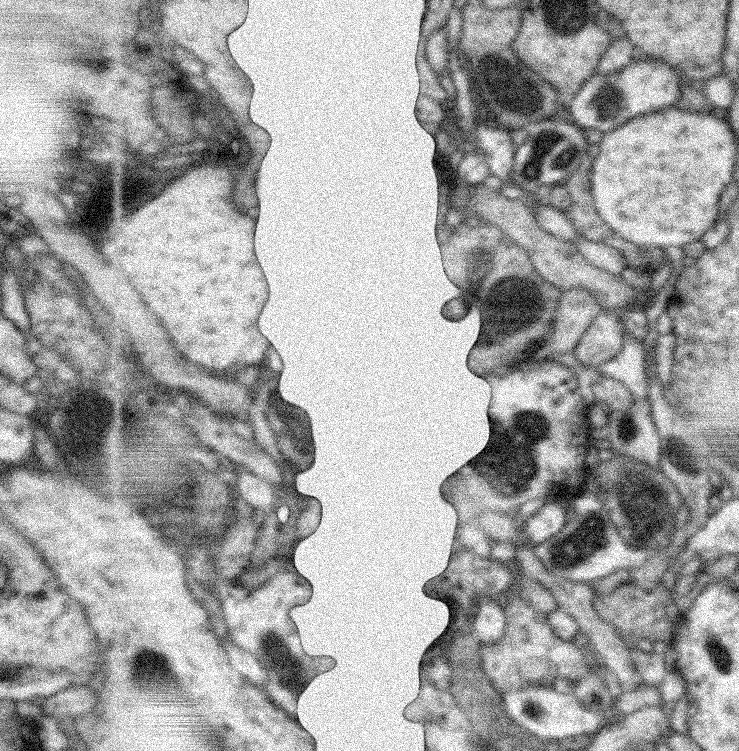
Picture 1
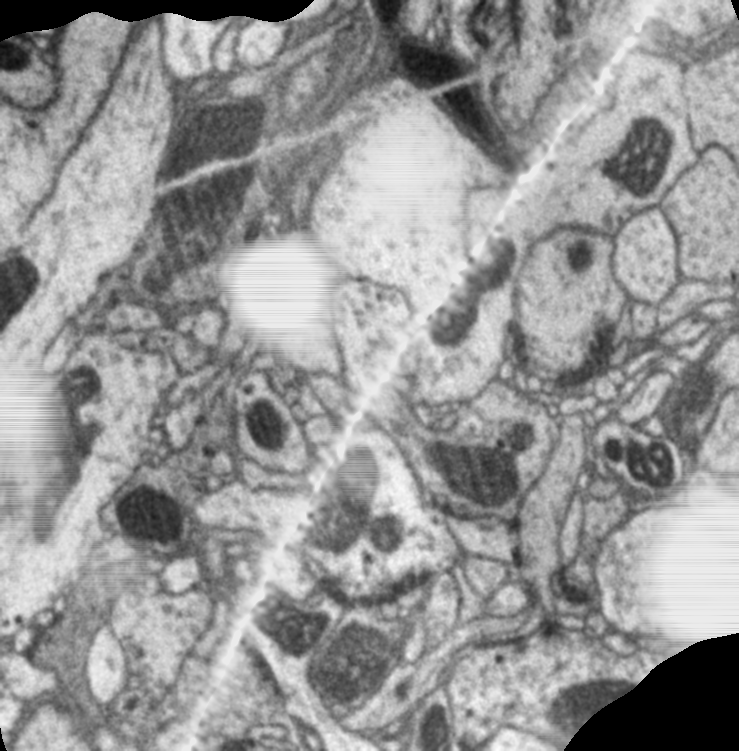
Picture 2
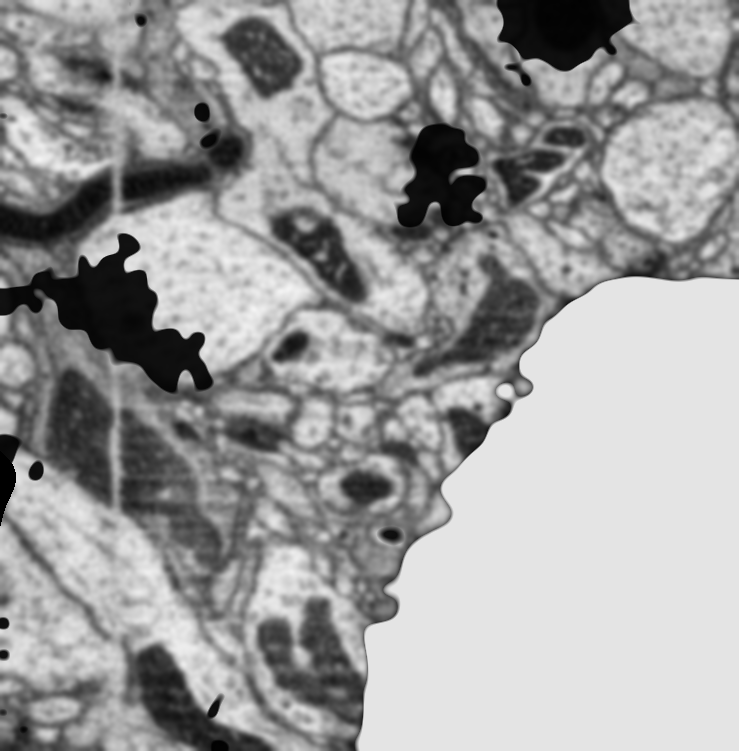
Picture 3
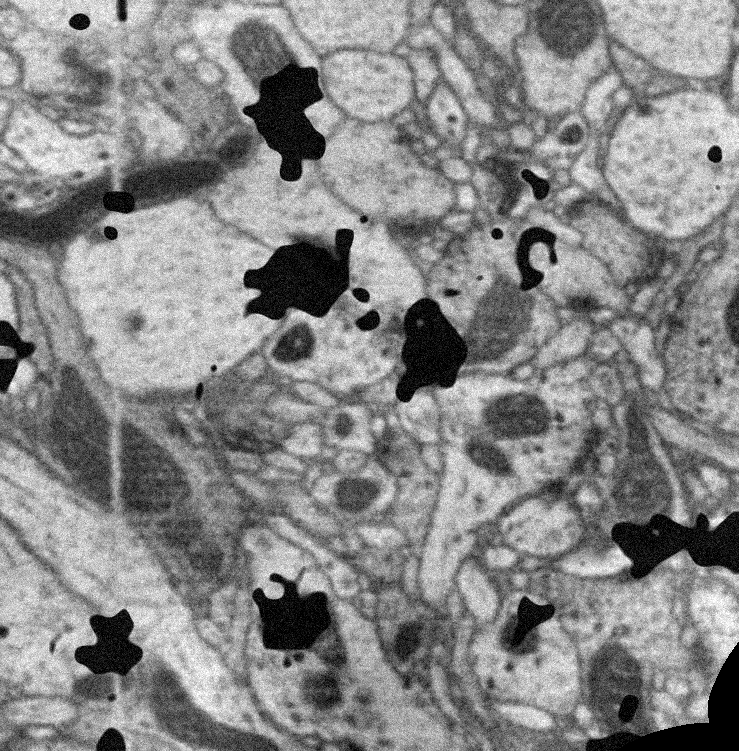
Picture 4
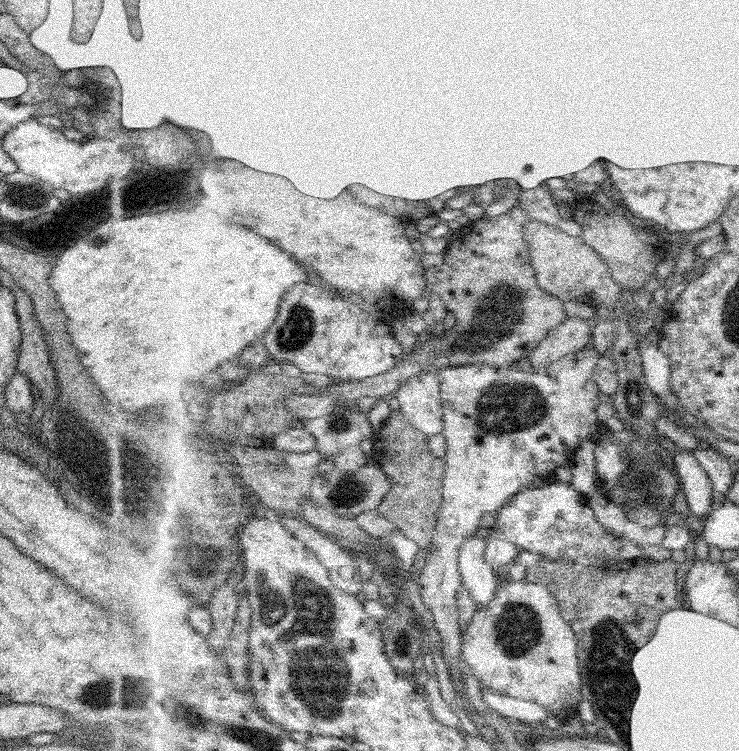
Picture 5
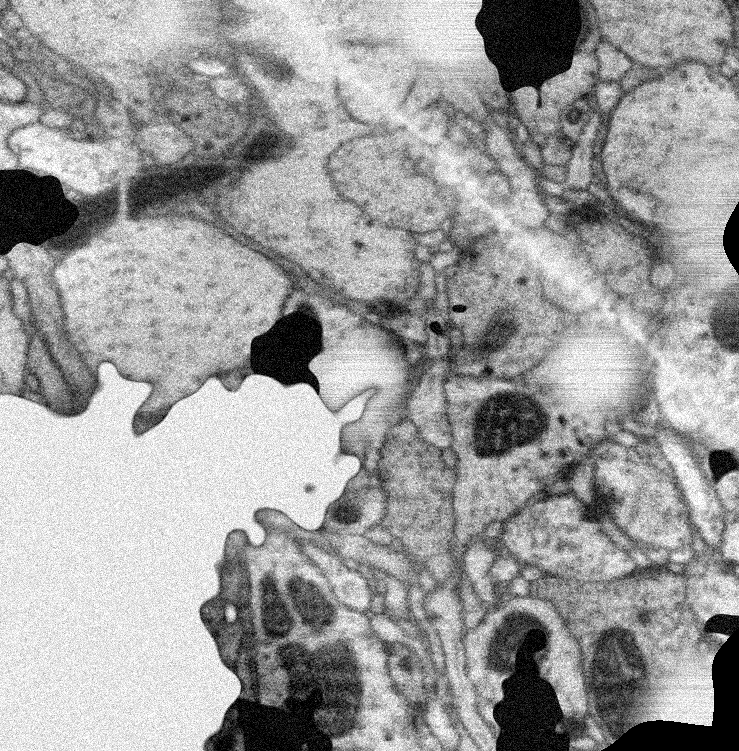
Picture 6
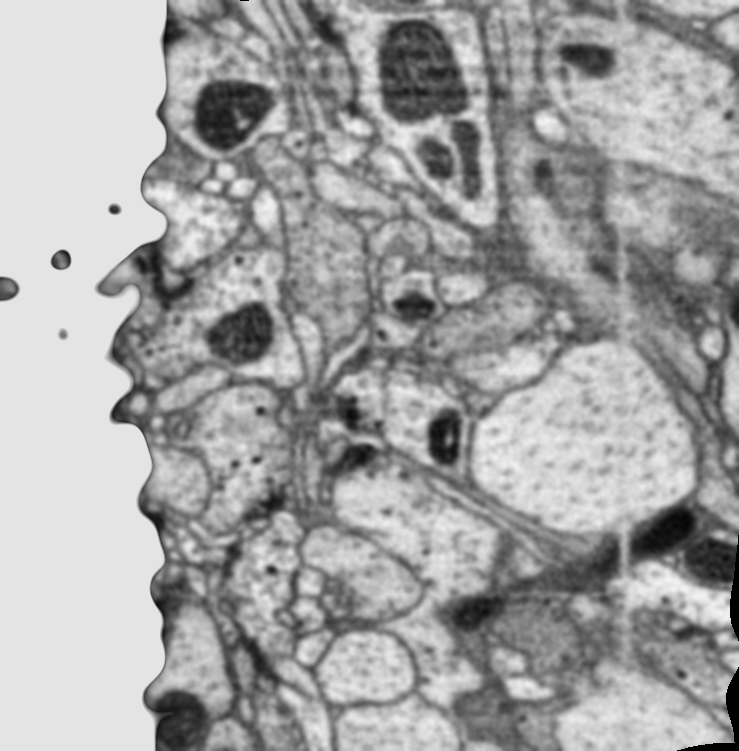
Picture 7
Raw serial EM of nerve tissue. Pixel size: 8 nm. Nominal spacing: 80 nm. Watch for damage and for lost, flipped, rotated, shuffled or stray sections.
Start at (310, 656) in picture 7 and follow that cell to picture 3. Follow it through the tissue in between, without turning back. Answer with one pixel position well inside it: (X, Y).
(428, 54)

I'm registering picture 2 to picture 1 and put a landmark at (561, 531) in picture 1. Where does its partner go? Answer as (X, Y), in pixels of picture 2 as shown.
(292, 598)

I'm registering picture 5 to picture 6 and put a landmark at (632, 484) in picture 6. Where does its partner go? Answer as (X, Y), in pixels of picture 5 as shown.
(627, 470)

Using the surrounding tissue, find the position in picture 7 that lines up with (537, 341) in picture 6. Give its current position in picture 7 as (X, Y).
(208, 417)

